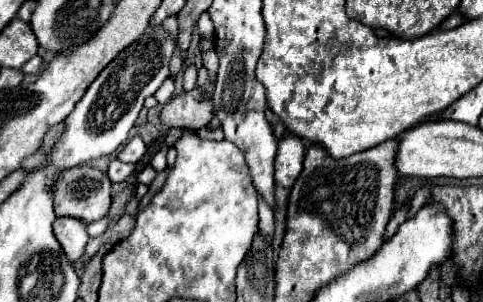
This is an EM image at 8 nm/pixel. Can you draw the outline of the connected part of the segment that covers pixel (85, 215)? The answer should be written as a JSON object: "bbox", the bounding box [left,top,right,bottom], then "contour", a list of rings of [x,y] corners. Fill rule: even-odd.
{"bbox":[52,169,110,223],"contour":[[[98,169],[84,175],[58,175],[52,185],[54,213],[76,217],[84,223],[98,221],[110,207],[110,181]]]}

